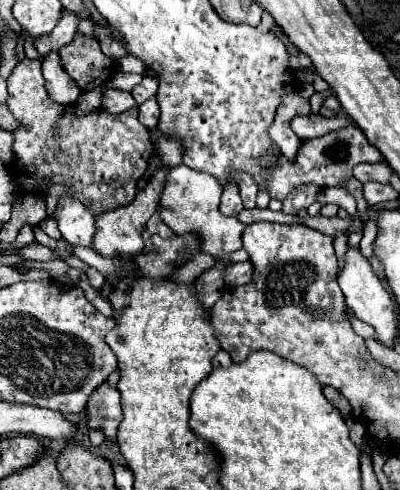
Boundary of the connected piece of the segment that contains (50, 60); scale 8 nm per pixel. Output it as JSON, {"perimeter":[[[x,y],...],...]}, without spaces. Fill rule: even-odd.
{"perimeter":[[[50,53],[42,59],[42,73],[46,79],[46,89],[48,95],[60,103],[60,105],[74,105],[76,99],[80,97],[80,87],[68,77],[68,73],[64,73],[60,59],[56,53]]]}

